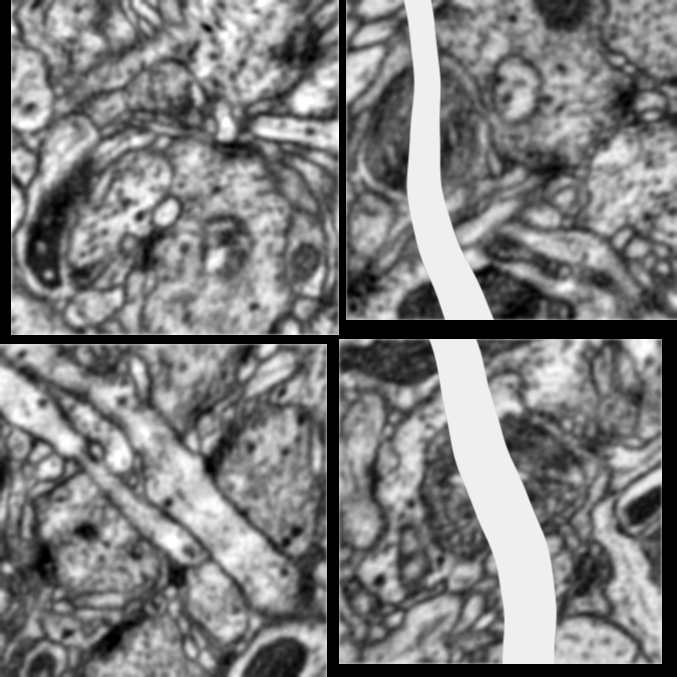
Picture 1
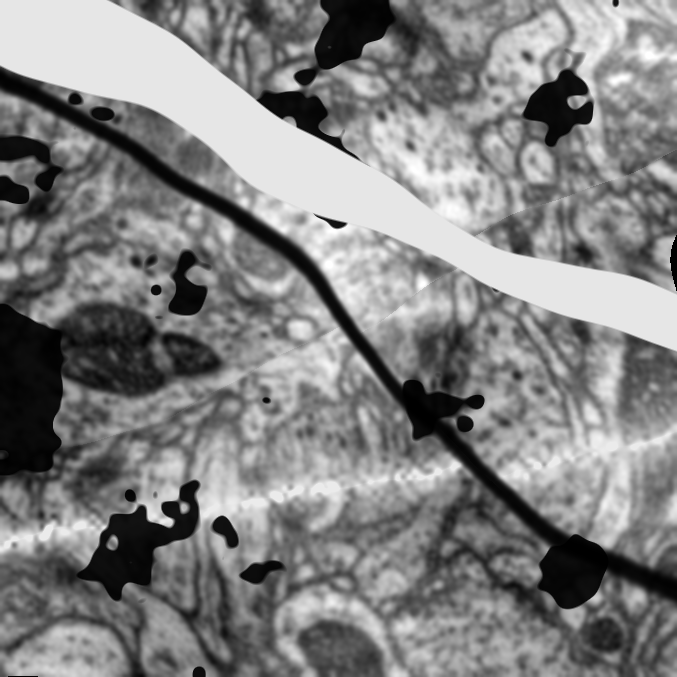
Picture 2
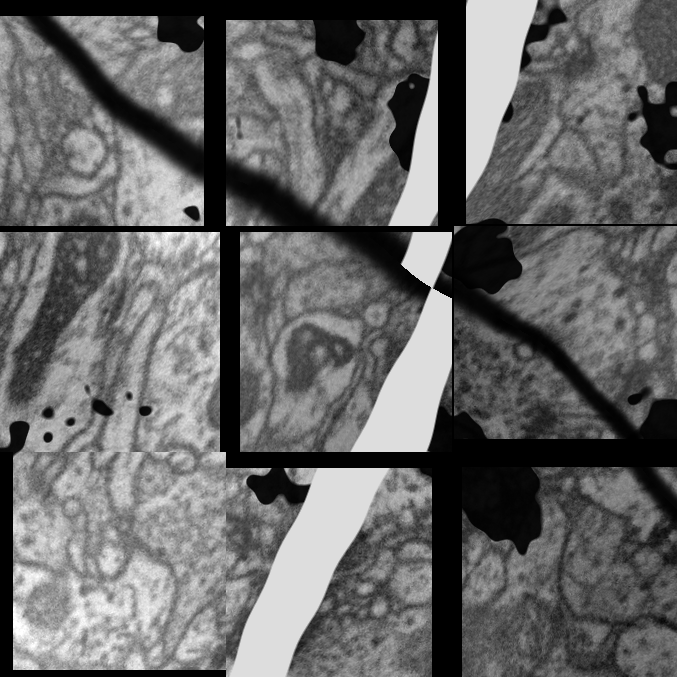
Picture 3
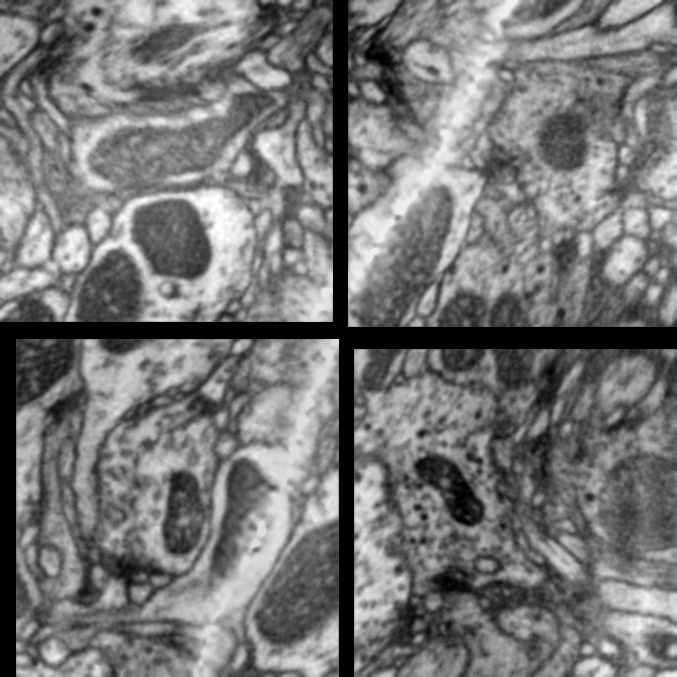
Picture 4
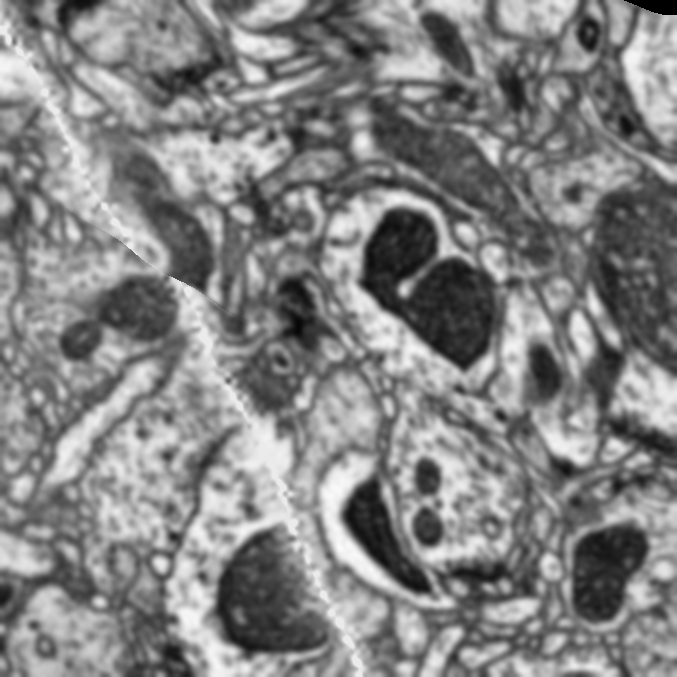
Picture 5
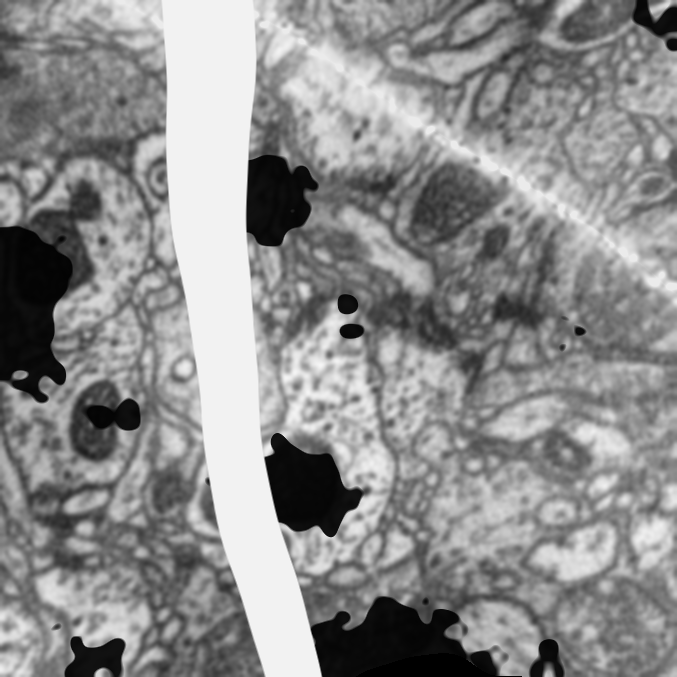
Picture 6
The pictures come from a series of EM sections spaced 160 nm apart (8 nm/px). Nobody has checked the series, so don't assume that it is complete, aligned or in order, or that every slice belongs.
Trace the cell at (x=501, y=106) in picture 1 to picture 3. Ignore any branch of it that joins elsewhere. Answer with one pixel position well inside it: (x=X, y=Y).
(x=626, y=207)

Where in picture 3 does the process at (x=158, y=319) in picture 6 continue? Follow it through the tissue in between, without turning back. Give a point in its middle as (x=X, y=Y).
(x=332, y=287)

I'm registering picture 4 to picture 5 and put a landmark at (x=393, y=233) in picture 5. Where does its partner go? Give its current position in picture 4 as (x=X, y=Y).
(x=186, y=231)

